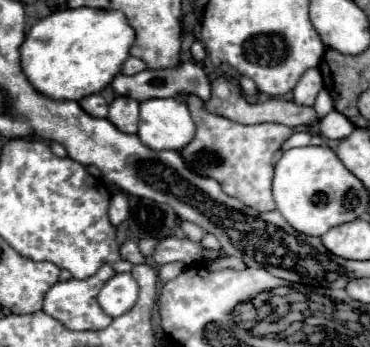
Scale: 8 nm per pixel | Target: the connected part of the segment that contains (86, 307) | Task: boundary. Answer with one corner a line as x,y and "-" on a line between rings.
104,265
100,267
100,271
88,279
70,279
70,281
64,281
64,283
56,283
48,293
46,293
46,303
44,303
44,311
48,315
52,315
54,319
58,319
60,323
64,323
68,329
74,329
74,331
86,331
86,329
104,329
106,325
110,325
112,317
108,317
98,301
96,301
96,295
98,291
102,289
102,283
108,281
116,271
110,267
110,265

